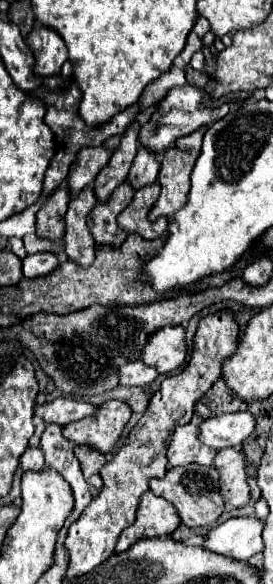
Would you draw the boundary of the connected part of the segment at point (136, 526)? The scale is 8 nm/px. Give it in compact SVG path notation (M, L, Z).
M145 491L139 499L137 507L137 519L133 525L129 525L115 545L115 553L127 551L133 543L145 537L167 537L181 525L177 517L177 509L169 501L163 501L163 497L153 495L151 491Z

